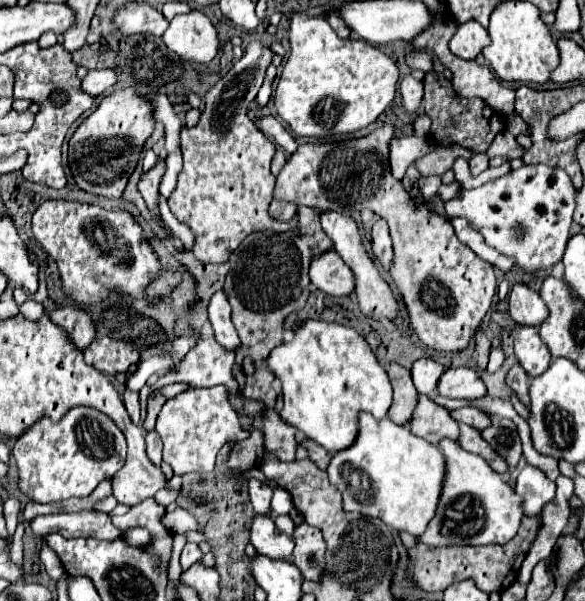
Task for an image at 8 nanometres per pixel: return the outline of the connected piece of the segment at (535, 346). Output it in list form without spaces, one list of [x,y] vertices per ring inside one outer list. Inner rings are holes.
[[[517,327],[515,355],[531,379],[545,373],[551,363],[551,353],[541,341],[539,329],[533,327]]]

